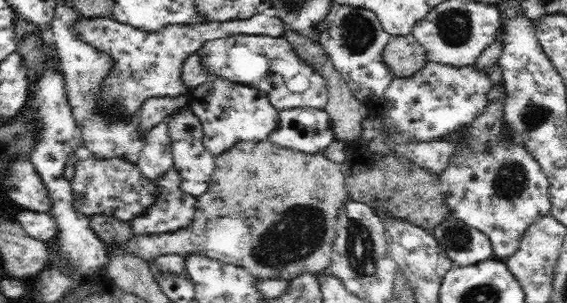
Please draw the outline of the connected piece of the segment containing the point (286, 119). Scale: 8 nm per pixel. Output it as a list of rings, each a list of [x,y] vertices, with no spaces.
[[[324,109],[282,110],[277,121],[278,126],[268,139],[282,148],[311,155],[322,153],[335,140],[329,114]]]

